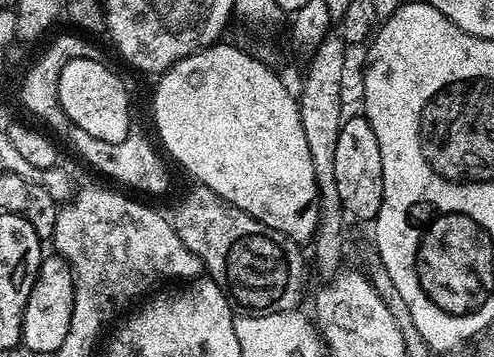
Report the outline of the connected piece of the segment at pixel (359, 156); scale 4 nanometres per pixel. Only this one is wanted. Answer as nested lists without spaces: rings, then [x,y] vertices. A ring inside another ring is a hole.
[[[357,113],[354,119],[346,118],[339,129],[335,148],[335,182],[344,210],[350,216],[353,214],[357,219],[376,220],[383,205],[383,157],[379,157],[379,140],[375,138],[375,129],[371,129],[364,114]]]

